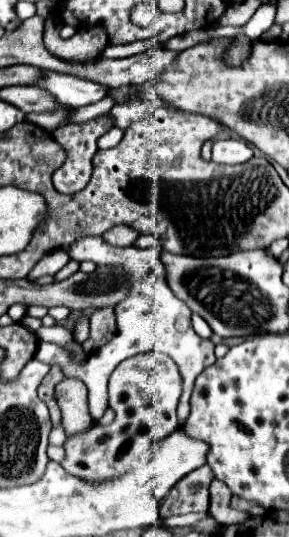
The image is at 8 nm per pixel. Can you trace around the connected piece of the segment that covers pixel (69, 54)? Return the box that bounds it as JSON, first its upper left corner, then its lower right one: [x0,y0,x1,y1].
[44,18,108,60]

